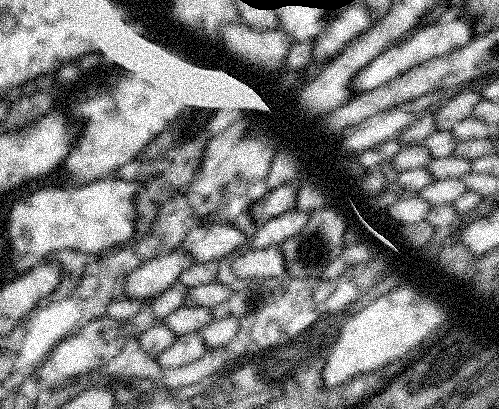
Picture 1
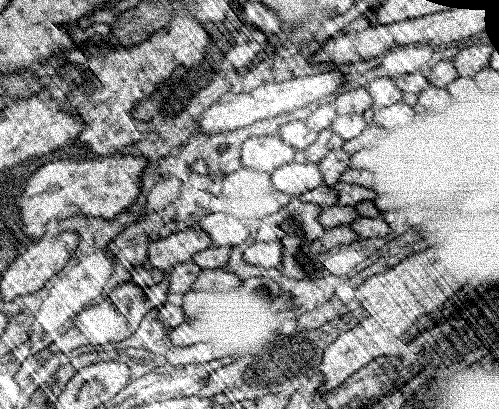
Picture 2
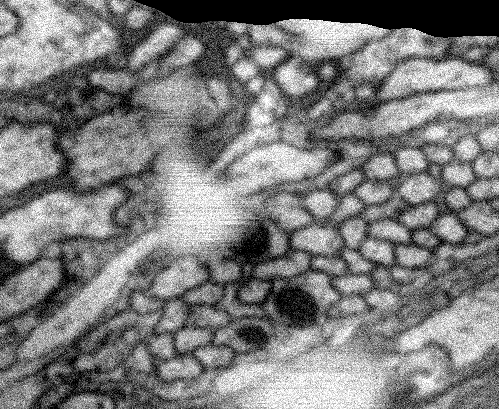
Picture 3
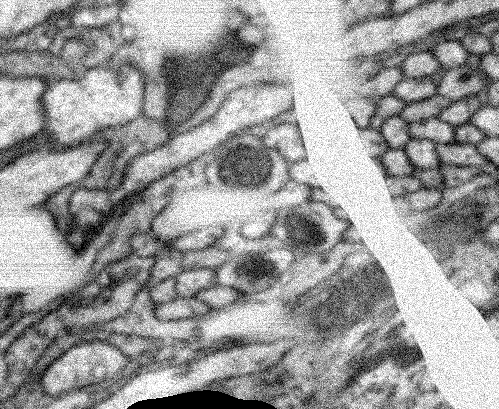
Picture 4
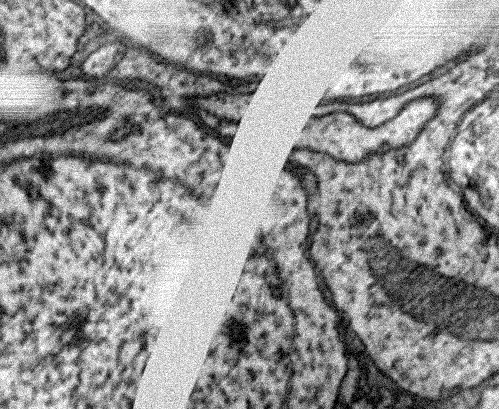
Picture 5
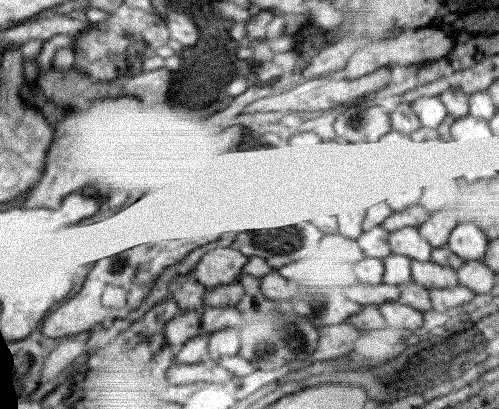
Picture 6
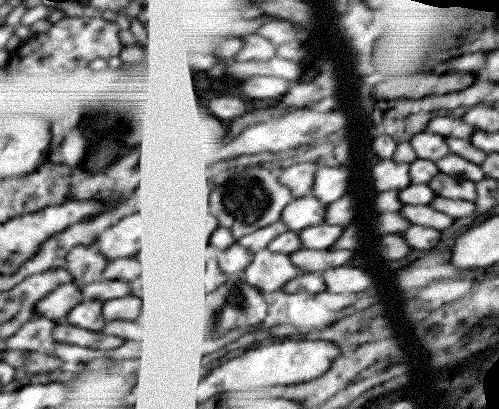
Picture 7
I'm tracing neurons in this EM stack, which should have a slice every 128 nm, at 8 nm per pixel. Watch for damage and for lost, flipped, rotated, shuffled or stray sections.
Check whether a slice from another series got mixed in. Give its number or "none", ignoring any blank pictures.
5

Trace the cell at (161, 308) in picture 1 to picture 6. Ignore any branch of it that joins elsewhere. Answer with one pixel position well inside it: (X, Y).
(186, 326)

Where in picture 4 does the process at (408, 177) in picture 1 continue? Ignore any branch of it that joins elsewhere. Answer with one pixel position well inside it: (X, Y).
(498, 91)

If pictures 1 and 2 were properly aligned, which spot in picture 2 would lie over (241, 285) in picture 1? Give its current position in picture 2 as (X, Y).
(255, 272)

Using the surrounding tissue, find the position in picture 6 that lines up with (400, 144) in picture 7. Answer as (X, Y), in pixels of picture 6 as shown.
(472, 97)

